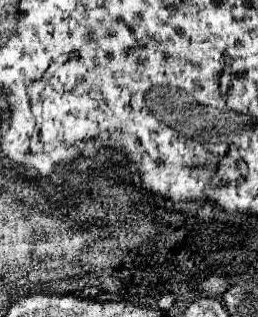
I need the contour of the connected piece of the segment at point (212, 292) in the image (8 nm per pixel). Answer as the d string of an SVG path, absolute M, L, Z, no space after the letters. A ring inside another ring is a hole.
M210 276L200 282L200 292L206 296L222 296L222 292L228 288L228 280L222 276Z

